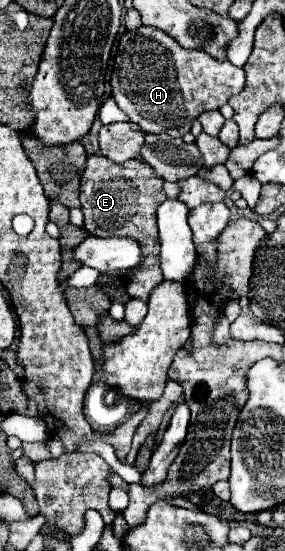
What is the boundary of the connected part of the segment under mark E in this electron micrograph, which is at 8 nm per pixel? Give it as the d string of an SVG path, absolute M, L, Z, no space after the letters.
M89 156L85 172L81 176L81 210L85 216L85 230L99 238L125 236L139 242L143 248L143 264L131 268L127 274L127 294L143 302L149 300L149 292L163 280L159 262L159 238L157 238L157 208L167 200L163 192L163 178L155 174L149 166L139 160L129 160L127 164L113 164L103 156Z

